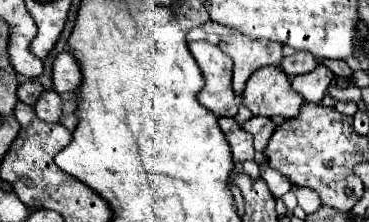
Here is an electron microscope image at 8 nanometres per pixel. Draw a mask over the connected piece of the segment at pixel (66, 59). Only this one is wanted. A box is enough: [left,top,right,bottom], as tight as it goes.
[53,52,81,94]

